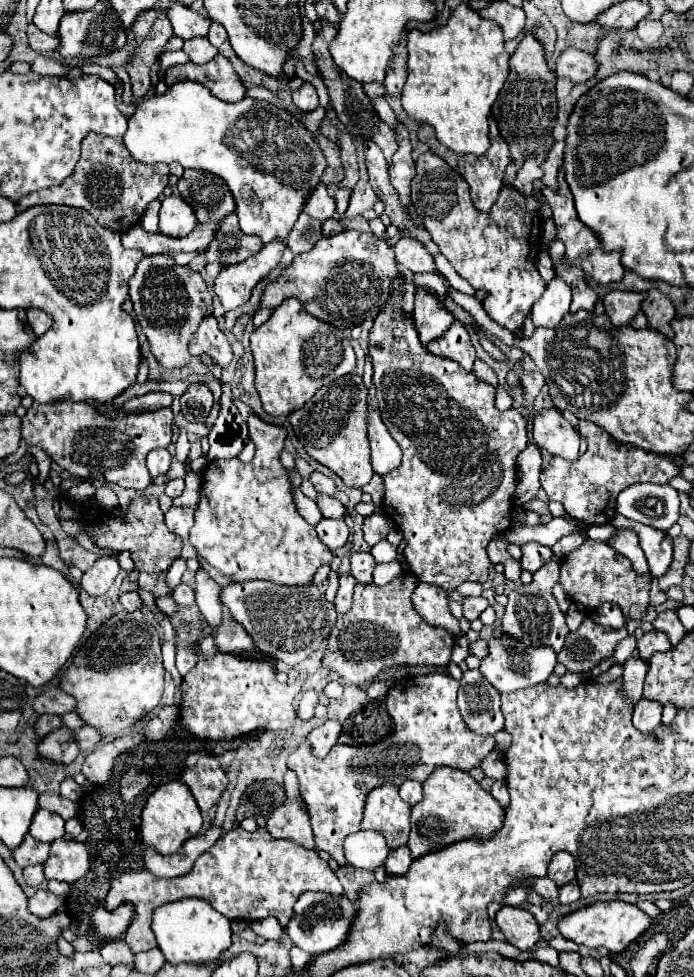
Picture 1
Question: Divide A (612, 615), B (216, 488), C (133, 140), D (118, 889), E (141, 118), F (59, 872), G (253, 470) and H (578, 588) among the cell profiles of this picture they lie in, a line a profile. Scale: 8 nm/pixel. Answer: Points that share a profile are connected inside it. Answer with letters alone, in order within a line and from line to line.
A
B G
C E
D
F
H

